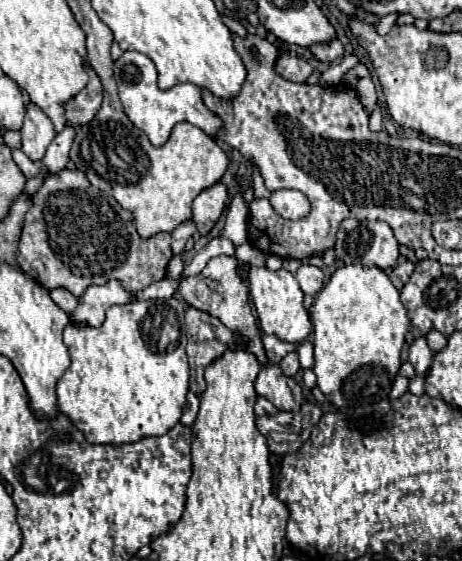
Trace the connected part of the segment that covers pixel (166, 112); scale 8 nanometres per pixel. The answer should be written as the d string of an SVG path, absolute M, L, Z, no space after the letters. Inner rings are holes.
M125 52L113 66L115 82L119 90L119 98L127 118L147 134L153 146L163 146L169 140L169 134L177 122L189 122L201 128L209 136L217 136L221 130L221 120L211 114L201 102L201 90L195 84L179 84L171 90L159 90L157 86L157 70L149 56L141 52Z

